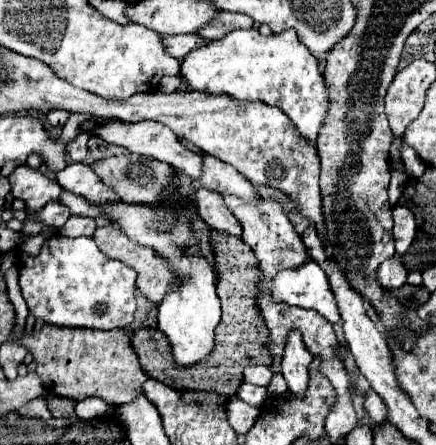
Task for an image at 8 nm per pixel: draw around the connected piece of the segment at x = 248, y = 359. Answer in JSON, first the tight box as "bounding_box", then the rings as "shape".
{"bounding_box":[131,229,271,397],"shape":[[[211,229],[213,237],[213,253],[215,253],[215,277],[217,277],[217,295],[221,299],[223,315],[215,329],[215,347],[213,351],[191,367],[177,365],[171,345],[165,333],[161,333],[157,327],[139,327],[133,331],[131,343],[139,357],[141,369],[151,377],[157,379],[169,387],[175,389],[193,389],[193,391],[205,391],[215,389],[217,393],[223,393],[225,397],[231,397],[237,393],[241,381],[243,381],[243,369],[247,365],[271,365],[269,355],[269,331],[267,325],[259,313],[259,283],[263,279],[263,273],[257,265],[255,253],[247,243],[243,243],[237,237],[231,237],[227,233],[219,233]]]}

